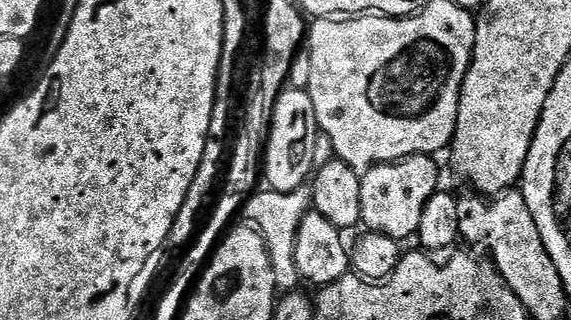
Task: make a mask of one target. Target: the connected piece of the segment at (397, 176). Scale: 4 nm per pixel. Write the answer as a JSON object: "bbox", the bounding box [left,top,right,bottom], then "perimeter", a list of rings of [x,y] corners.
{"bbox":[360,156,439,242],"perimeter":[[[409,156],[403,160],[397,160],[395,164],[378,164],[374,168],[365,169],[361,173],[360,182],[360,214],[361,223],[371,232],[388,234],[388,238],[399,242],[413,237],[420,226],[420,218],[424,218],[424,206],[439,191],[438,164],[434,156]]]}

